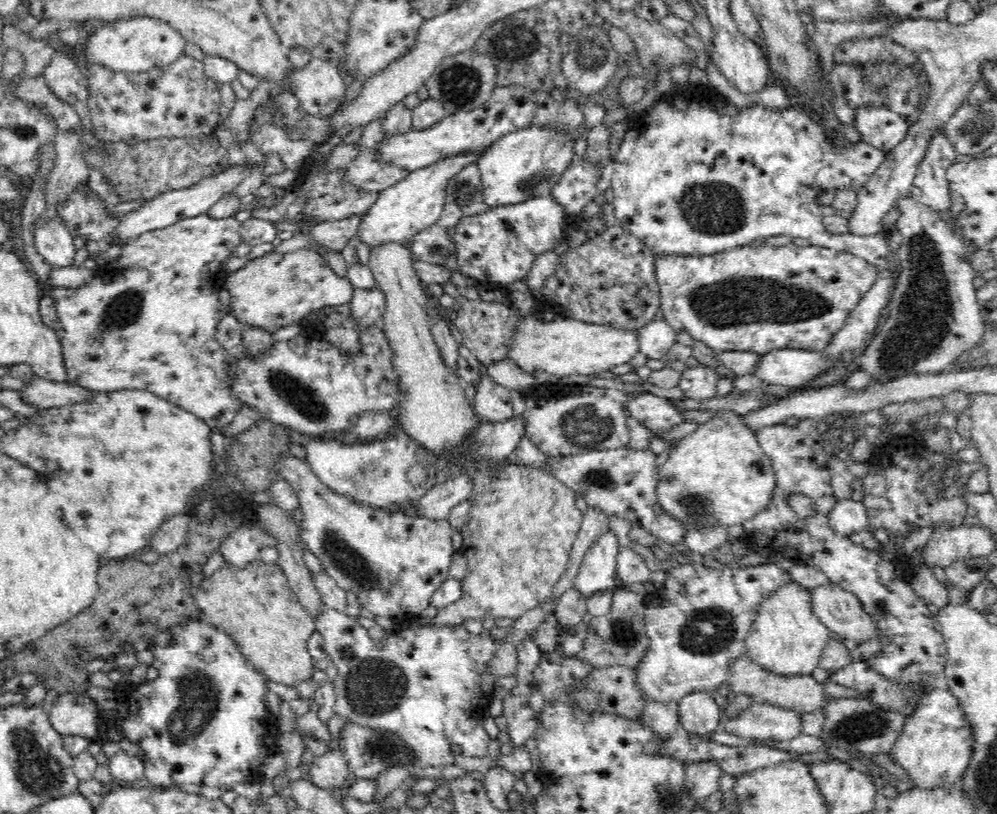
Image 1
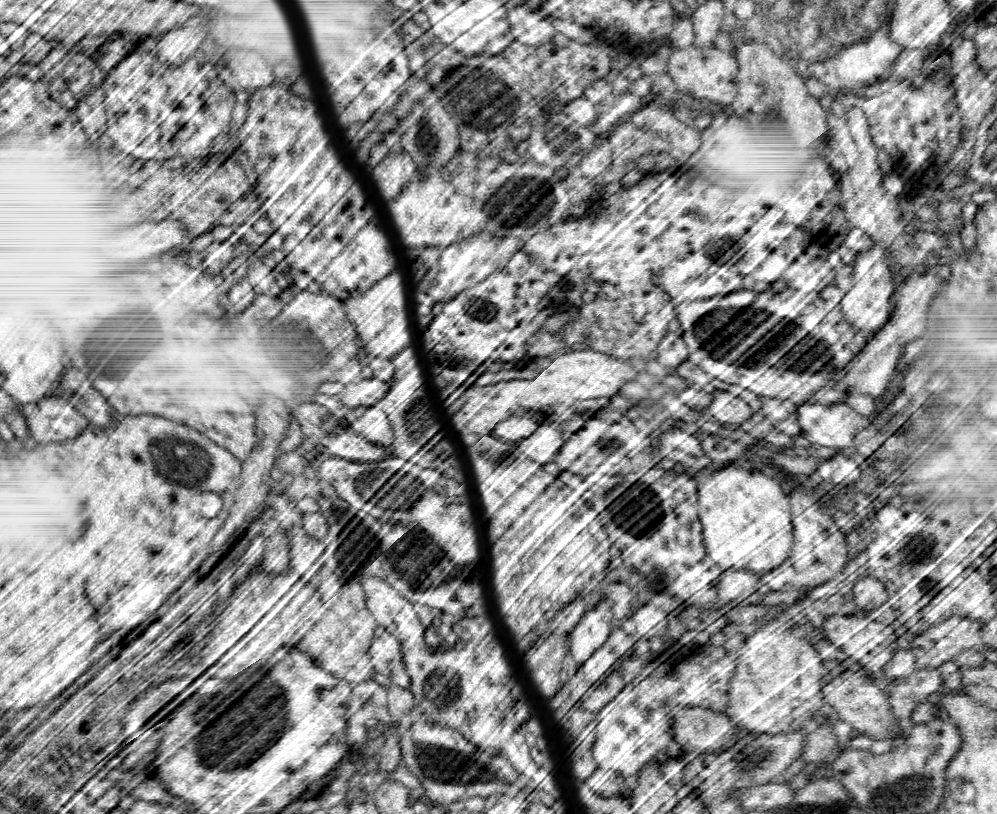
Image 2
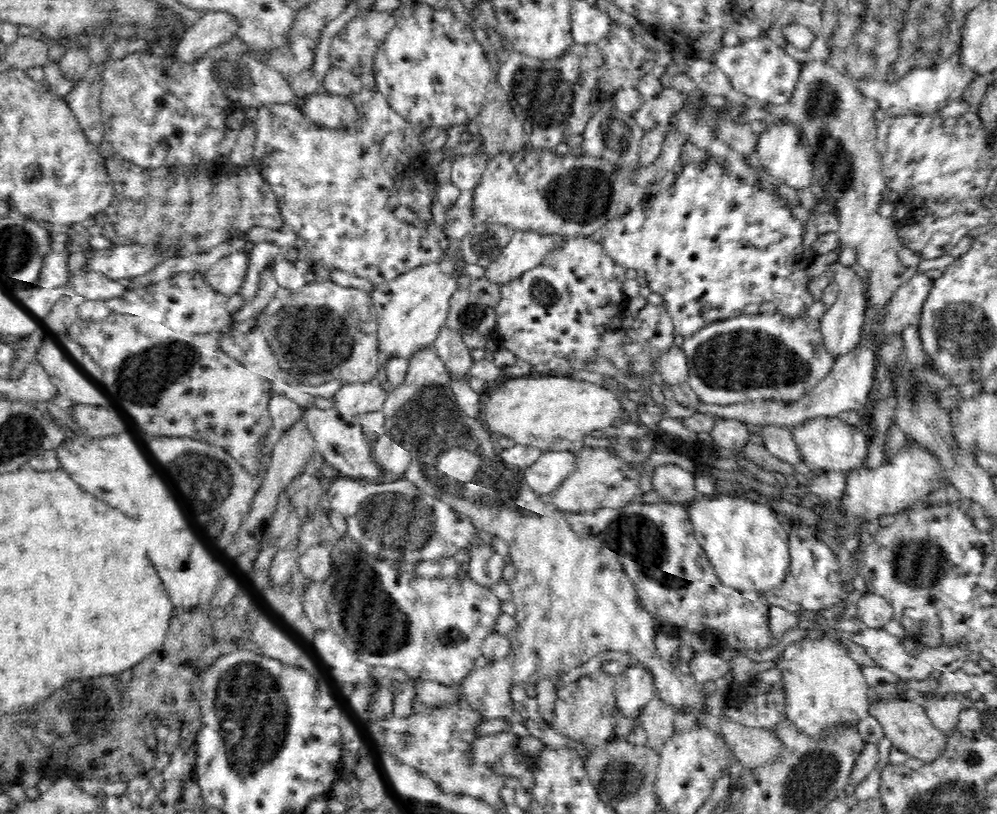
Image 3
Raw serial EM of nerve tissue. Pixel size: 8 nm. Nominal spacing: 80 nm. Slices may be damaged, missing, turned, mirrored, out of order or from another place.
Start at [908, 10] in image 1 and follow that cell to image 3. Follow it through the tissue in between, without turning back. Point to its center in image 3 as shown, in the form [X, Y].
[989, 43]

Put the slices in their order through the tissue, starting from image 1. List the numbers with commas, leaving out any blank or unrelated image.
1, 2, 3

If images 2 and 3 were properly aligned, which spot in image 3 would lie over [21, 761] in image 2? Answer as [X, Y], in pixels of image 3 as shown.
[107, 737]

